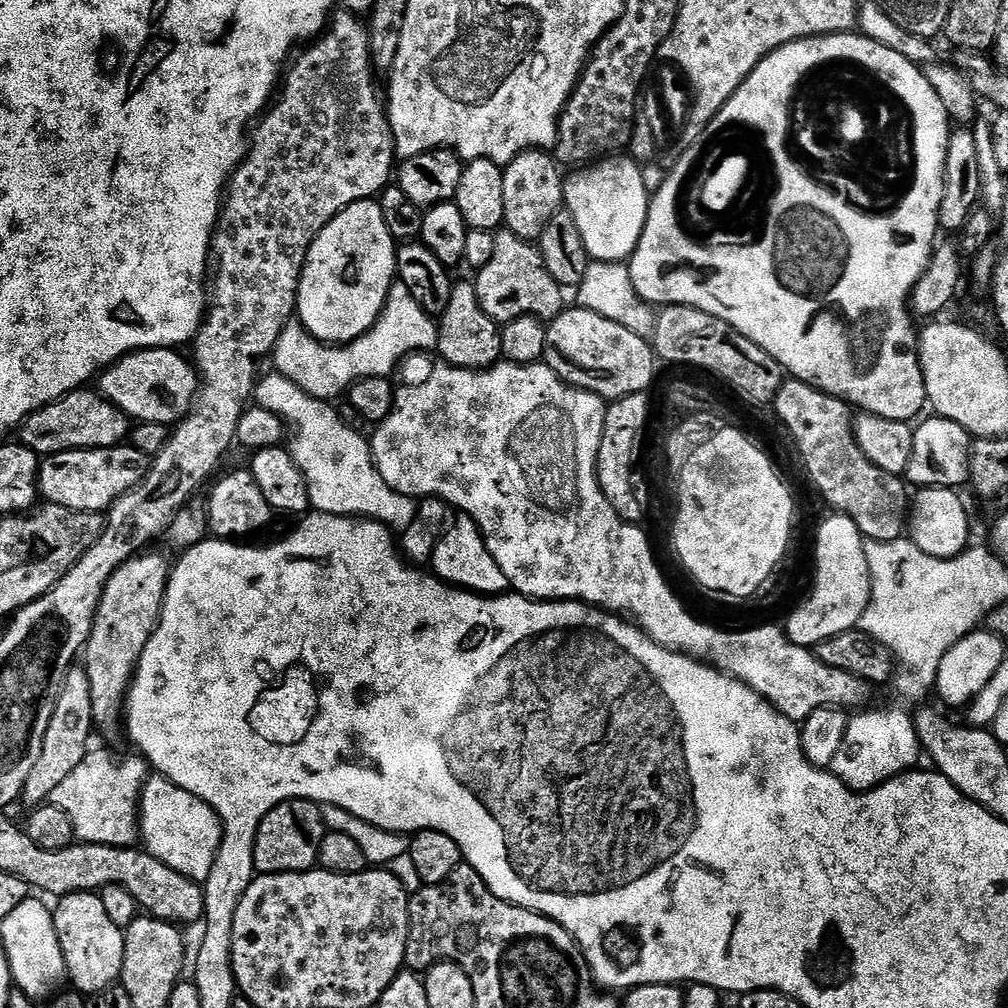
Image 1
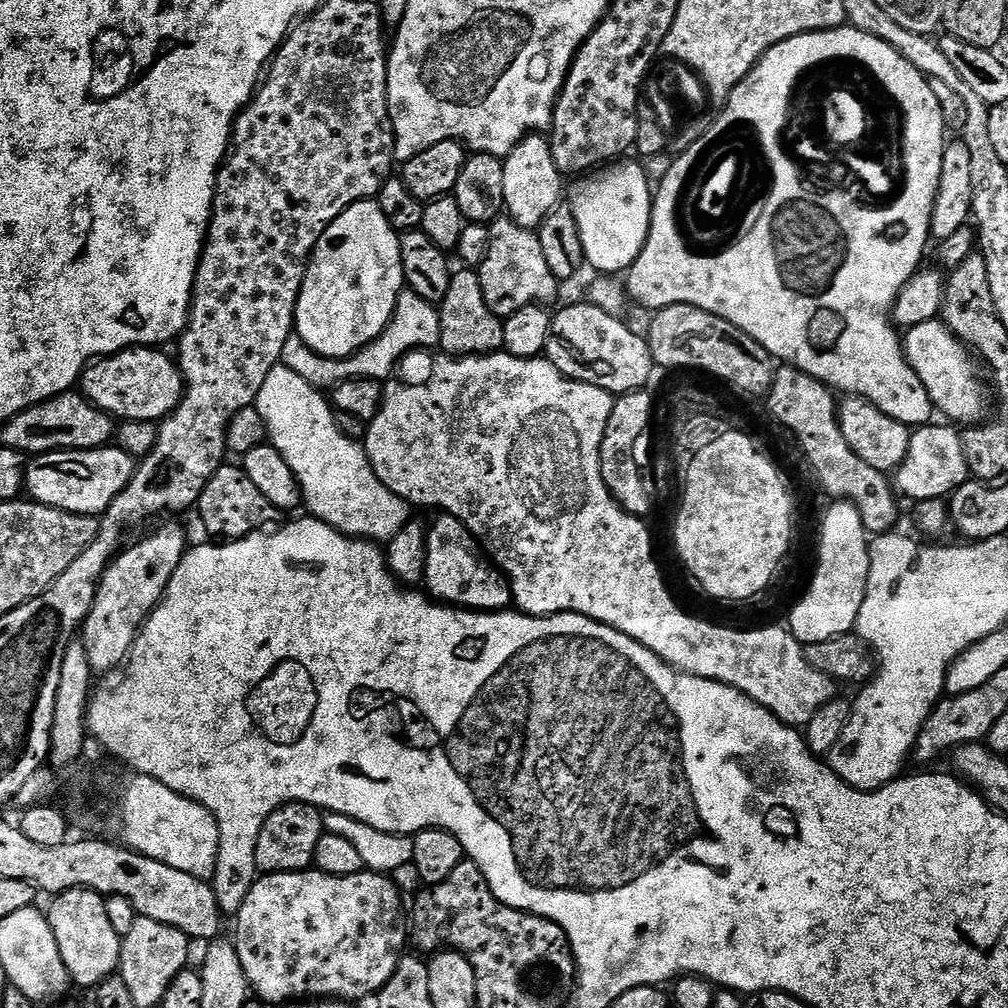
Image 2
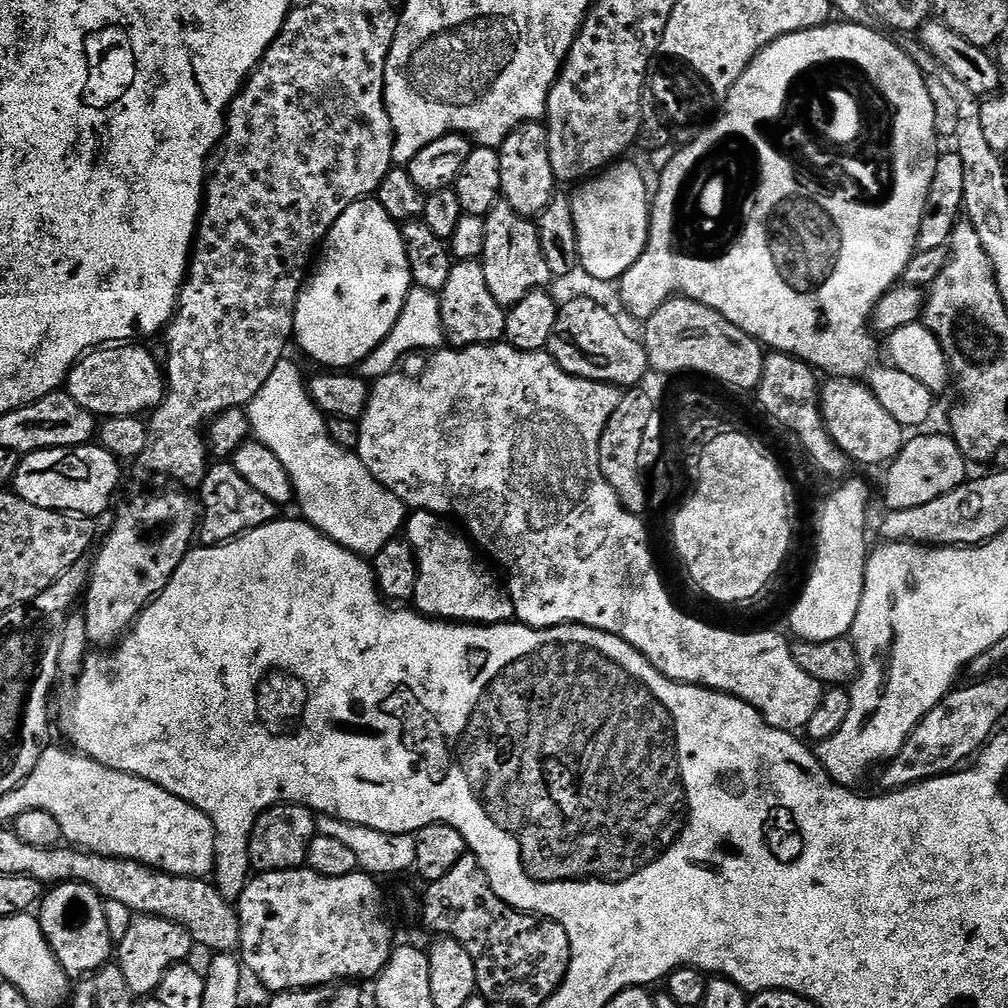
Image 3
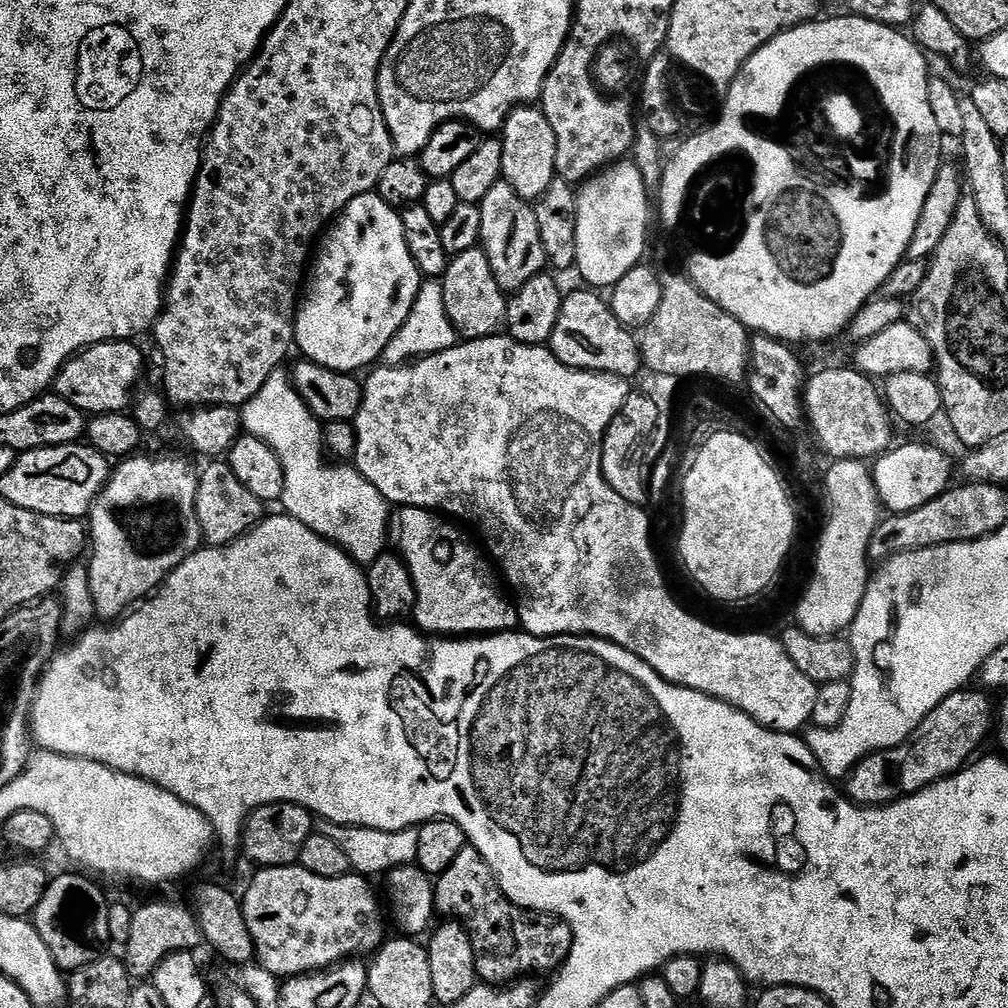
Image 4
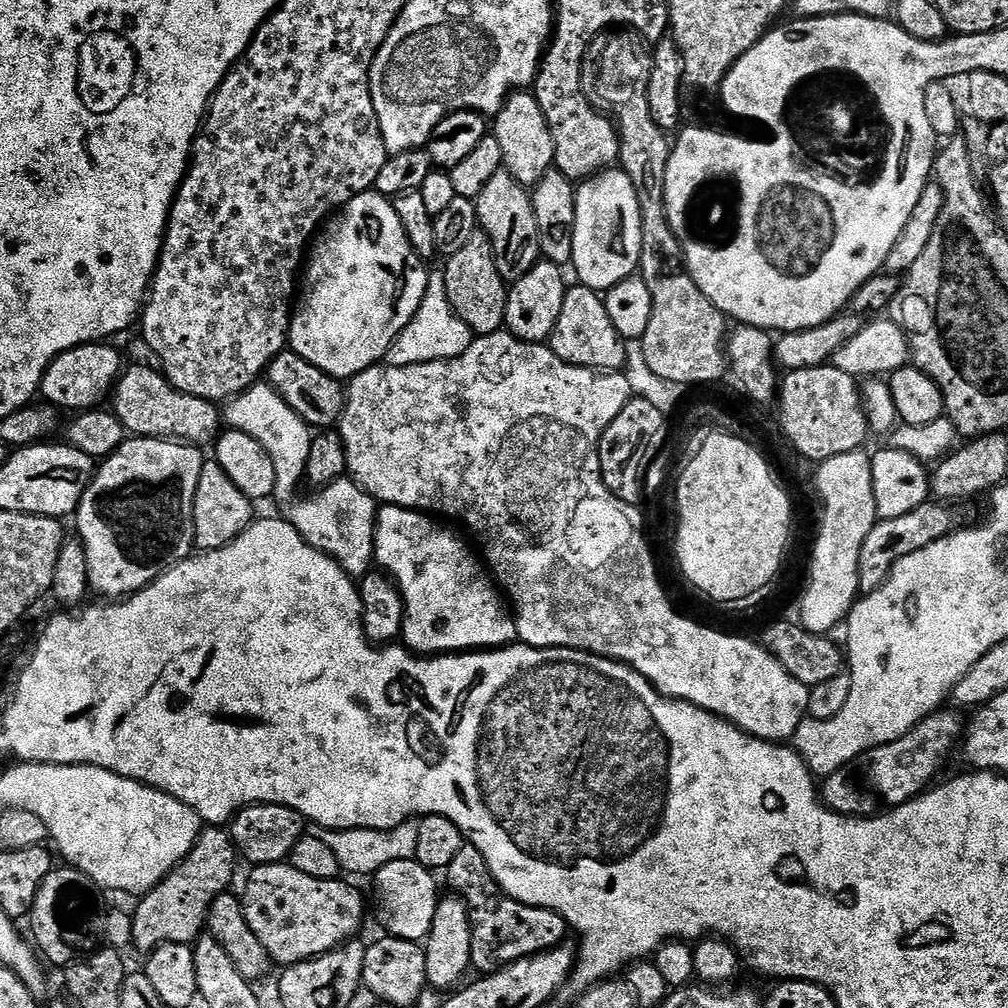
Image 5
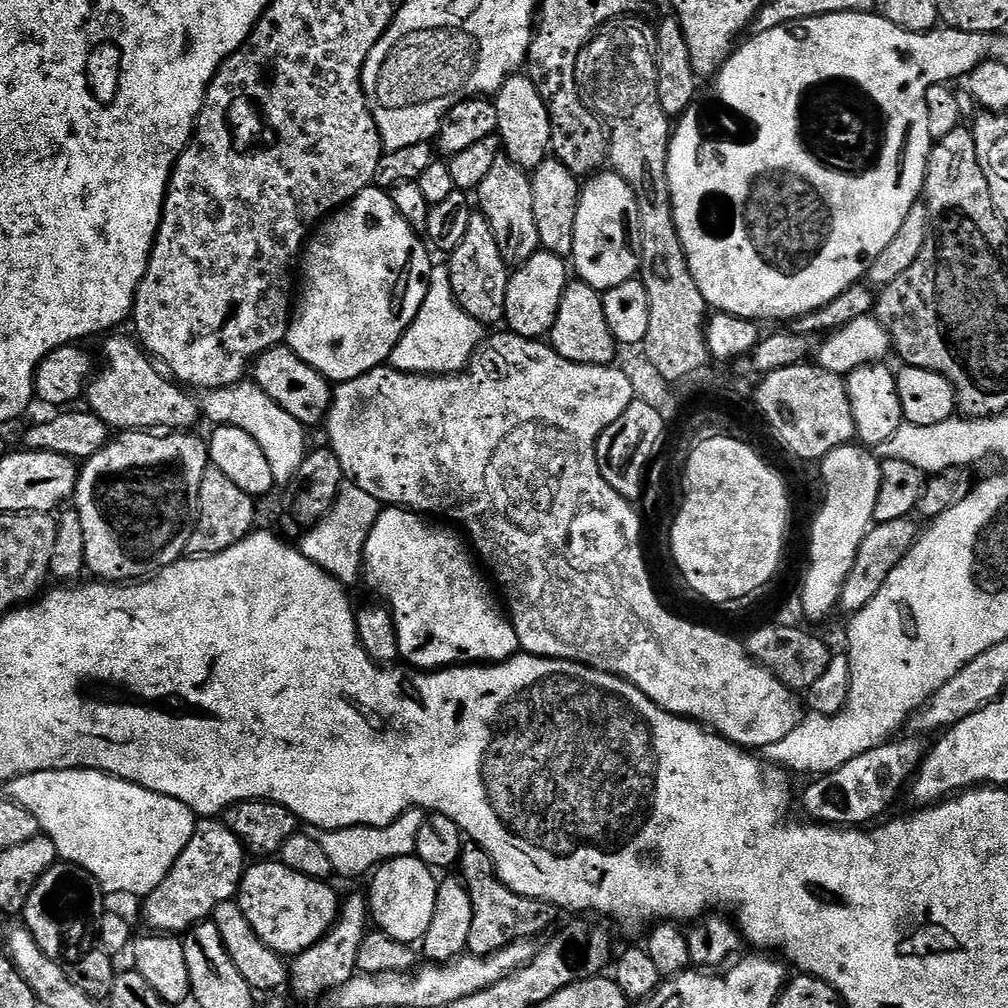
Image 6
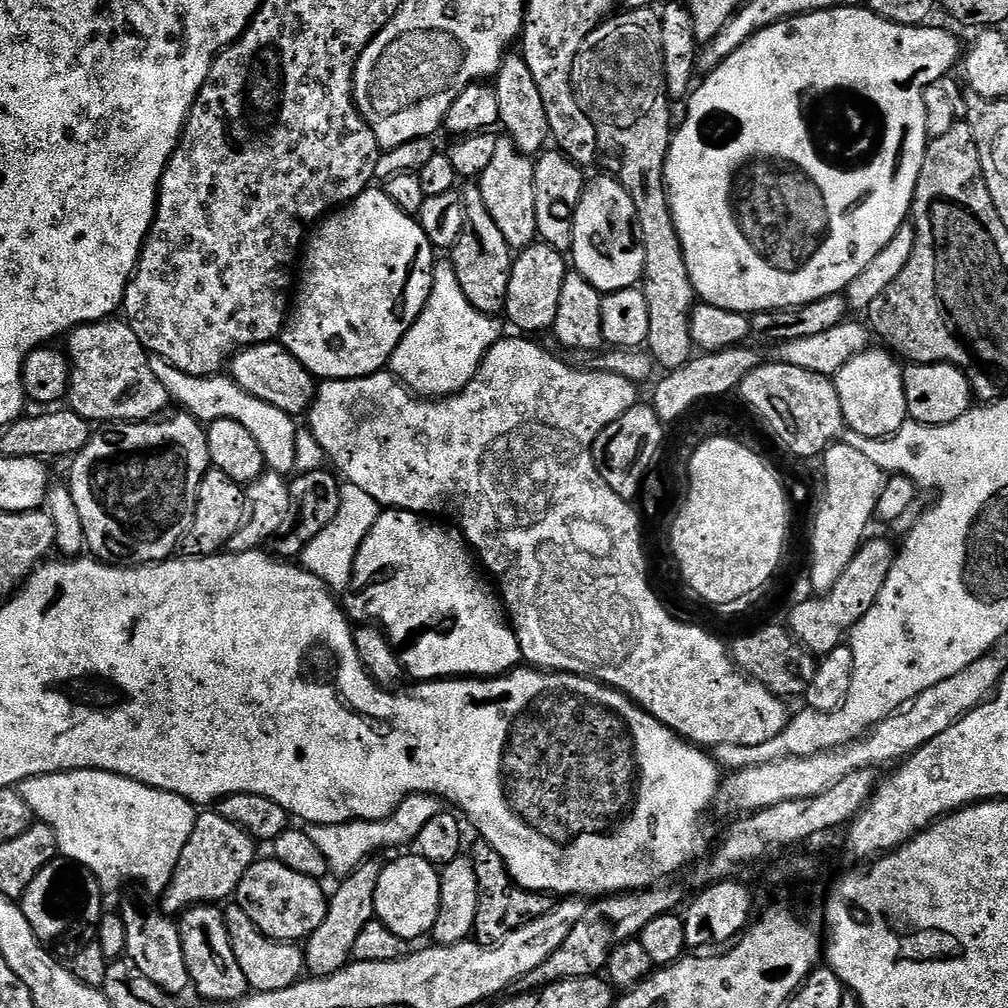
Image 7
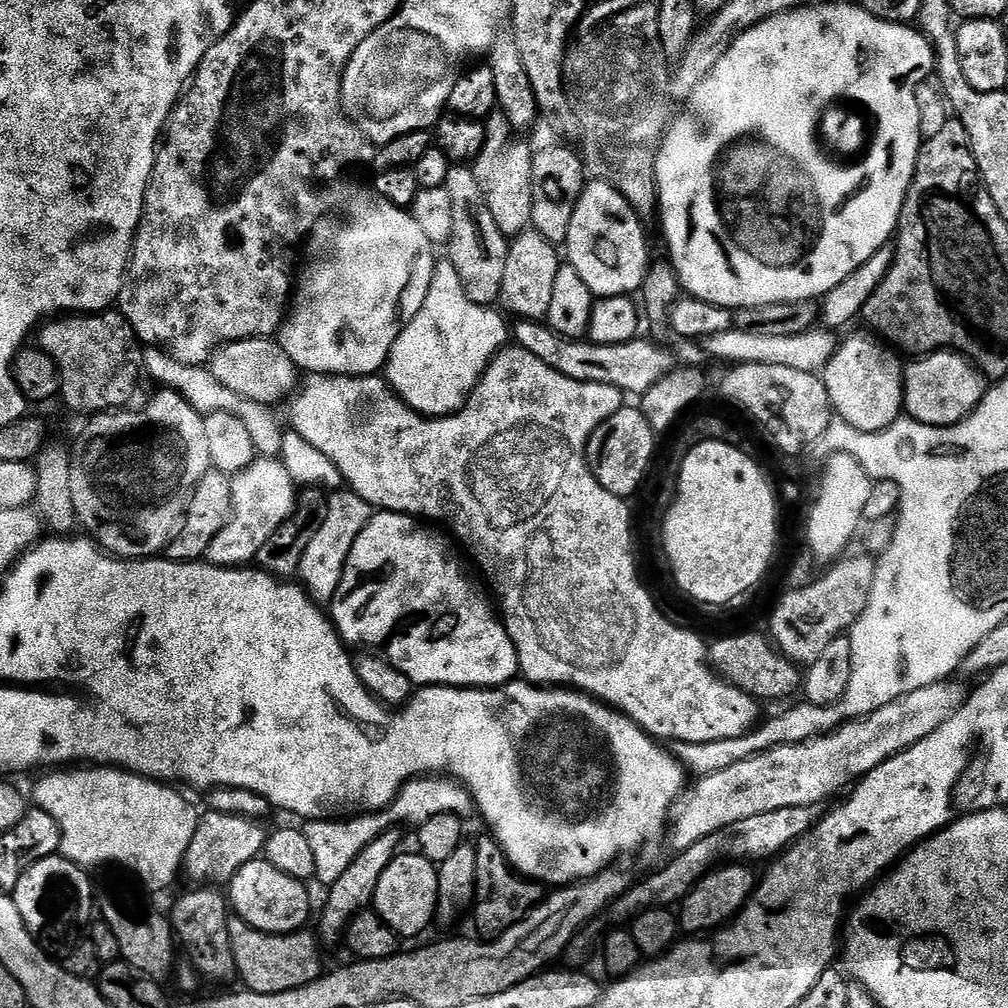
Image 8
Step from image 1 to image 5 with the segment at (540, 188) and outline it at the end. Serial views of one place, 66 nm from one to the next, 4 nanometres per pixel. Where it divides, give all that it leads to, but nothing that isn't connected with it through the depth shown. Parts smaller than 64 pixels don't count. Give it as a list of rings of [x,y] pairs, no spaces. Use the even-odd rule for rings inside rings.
[[[531,91],[513,92],[504,101],[494,117],[494,135],[498,138],[498,146],[502,146],[503,171],[509,172],[525,188],[529,190],[535,188],[545,174],[553,171],[556,162],[554,138],[550,134],[546,114],[542,114],[542,106],[538,106],[536,97]]]

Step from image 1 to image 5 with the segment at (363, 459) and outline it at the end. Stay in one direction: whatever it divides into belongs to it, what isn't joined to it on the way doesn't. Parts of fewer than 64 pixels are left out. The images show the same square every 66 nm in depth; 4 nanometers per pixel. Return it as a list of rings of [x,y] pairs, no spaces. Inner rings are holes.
[[[257,382],[240,396],[227,401],[222,408],[222,420],[231,431],[250,434],[250,438],[254,438],[262,450],[270,454],[270,462],[274,462],[274,500],[280,503],[279,515],[293,524],[310,546],[337,560],[348,576],[365,576],[373,567],[376,555],[378,502],[351,478],[336,480],[313,491],[313,496],[300,496],[300,484],[305,483],[307,459],[314,437],[307,422],[267,382]]]

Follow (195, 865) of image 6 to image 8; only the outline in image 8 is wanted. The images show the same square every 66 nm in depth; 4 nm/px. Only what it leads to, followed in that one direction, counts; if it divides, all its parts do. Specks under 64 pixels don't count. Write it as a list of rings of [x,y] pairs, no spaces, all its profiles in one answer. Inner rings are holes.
[[[205,811],[197,819],[194,838],[190,842],[190,850],[186,850],[184,855],[183,875],[185,877],[188,875],[192,879],[191,883],[196,886],[227,885],[234,878],[234,874],[238,874],[238,870],[242,866],[246,866],[246,862],[257,859],[263,853],[264,843],[268,841],[268,832],[266,828],[263,828],[264,826],[258,820],[247,820],[241,816]]]

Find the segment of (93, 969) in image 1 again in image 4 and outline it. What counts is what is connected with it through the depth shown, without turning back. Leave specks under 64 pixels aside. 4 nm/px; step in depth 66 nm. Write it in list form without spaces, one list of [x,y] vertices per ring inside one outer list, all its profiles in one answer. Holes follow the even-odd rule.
[[[60,876],[49,879],[46,894],[38,902],[34,913],[36,932],[42,934],[42,942],[50,946],[54,962],[61,972],[71,974],[82,966],[94,962],[101,955],[108,938],[108,906],[104,892],[95,884],[95,879],[84,876]],[[85,876],[85,877],[84,877]],[[92,879],[92,880],[87,880]]]

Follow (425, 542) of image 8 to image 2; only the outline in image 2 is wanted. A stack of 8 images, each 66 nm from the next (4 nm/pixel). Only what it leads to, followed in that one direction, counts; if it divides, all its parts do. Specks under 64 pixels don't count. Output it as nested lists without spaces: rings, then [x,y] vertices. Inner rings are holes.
[[[447,514],[437,515],[436,521],[431,521],[428,530],[428,545],[426,546],[426,570],[424,584],[431,599],[457,608],[467,608],[473,612],[502,612],[513,607],[512,589],[499,568],[492,563],[483,548],[477,544],[472,532],[458,518]]]

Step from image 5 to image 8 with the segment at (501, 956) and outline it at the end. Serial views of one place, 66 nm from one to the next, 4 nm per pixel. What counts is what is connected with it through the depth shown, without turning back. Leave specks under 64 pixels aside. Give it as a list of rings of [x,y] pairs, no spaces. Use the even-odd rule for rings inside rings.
[[[485,834],[481,840],[475,841],[478,854],[478,874],[476,875],[476,895],[474,897],[474,913],[476,912],[476,928],[481,937],[495,938],[501,936],[510,926],[522,922],[526,914],[534,911],[546,895],[545,885],[529,880],[515,871],[508,863],[508,856],[495,836]]]

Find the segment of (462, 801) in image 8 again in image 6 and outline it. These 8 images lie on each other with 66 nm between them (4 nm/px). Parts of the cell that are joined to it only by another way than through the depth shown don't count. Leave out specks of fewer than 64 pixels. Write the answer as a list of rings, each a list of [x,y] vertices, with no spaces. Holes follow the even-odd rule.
[[[412,808],[401,814],[397,820],[386,826],[354,826],[326,830],[313,824],[307,825],[306,831],[324,853],[330,858],[330,866],[337,877],[345,876],[352,880],[355,876],[367,877],[369,873],[385,864],[387,860],[411,856],[418,846],[418,830],[422,827],[426,813],[423,808]]]

